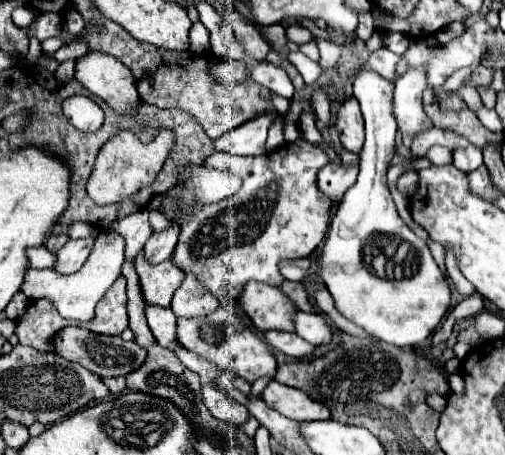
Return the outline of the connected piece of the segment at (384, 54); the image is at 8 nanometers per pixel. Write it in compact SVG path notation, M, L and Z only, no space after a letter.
M379 48L377 52L369 54L367 62L365 62L361 68L373 70L373 72L377 72L377 74L383 76L383 78L393 80L393 78L395 78L397 62L399 62L399 56L397 56L397 54L393 54L393 52L387 50L387 48Z

